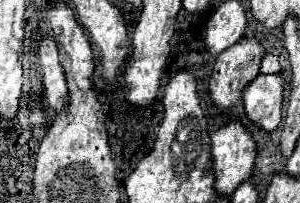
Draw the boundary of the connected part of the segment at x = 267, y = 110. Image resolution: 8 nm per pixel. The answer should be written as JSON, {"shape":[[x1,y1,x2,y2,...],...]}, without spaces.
{"shape":[[258,75,242,95,246,115,252,123,266,131,274,131,282,121,282,101,284,101,284,77,278,75]]}

